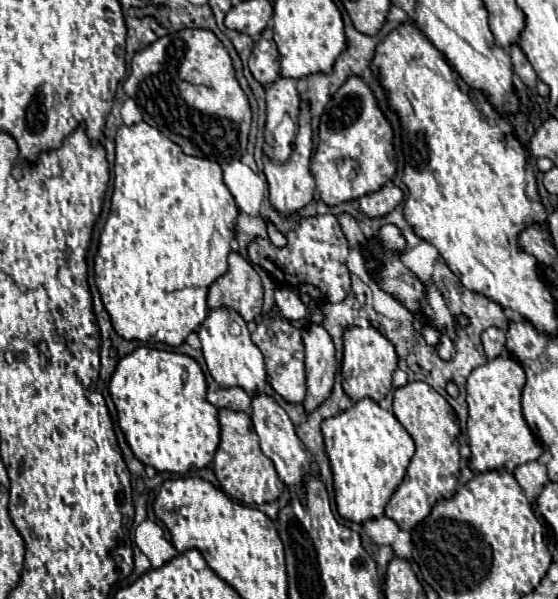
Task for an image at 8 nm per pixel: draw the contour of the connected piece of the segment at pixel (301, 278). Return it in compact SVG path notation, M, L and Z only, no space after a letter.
M319 214L301 218L295 230L285 234L287 244L283 248L273 246L267 238L253 238L247 246L249 260L263 268L271 280L279 286L303 286L311 284L321 290L321 298L327 302L341 302L351 290L351 274L347 268L349 242L333 214Z

